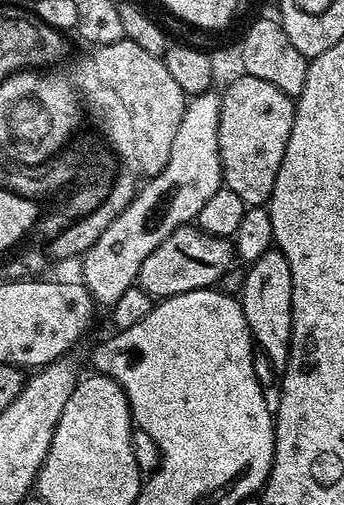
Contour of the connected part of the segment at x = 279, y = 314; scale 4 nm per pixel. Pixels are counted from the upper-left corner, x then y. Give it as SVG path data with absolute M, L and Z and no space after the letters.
M276 249L264 251L260 257L248 264L249 272L245 275L245 284L241 287L239 302L243 309L243 317L249 326L249 333L253 337L254 344L267 357L271 357L274 368L284 368L289 359L289 346L291 345L291 265L287 265L287 257Z

